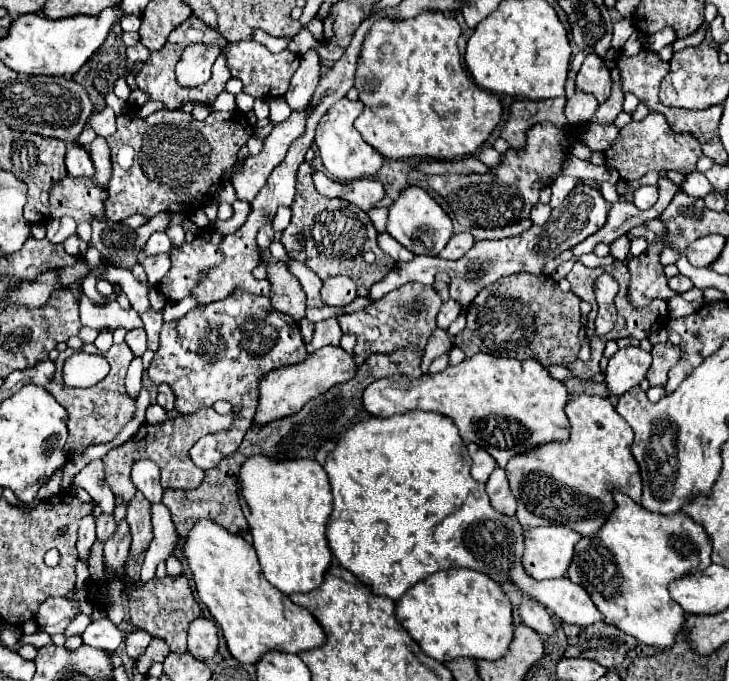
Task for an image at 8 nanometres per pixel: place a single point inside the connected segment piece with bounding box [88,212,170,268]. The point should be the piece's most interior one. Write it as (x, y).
(118, 241)

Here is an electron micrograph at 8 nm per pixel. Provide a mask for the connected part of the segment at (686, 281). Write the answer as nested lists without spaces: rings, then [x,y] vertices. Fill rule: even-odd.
[[[678,274],[678,276],[670,278],[670,280],[668,280],[668,284],[670,284],[670,288],[672,288],[674,292],[680,292],[680,294],[684,294],[686,290],[690,290],[690,288],[692,288],[690,278],[686,278],[686,276],[682,276],[682,274]]]

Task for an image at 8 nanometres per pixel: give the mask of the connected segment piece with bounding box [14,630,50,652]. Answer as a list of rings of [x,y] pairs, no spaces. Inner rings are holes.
[[[36,630],[34,634],[24,634],[22,638],[20,638],[20,642],[14,646],[14,652],[18,652],[20,650],[20,646],[24,646],[24,644],[32,644],[32,646],[36,646],[36,650],[40,650],[42,646],[46,646],[46,644],[50,644],[50,636],[46,634],[46,632],[42,632],[42,630]]]

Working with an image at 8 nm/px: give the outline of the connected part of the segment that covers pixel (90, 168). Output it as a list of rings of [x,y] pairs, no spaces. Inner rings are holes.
[[[70,146],[66,152],[66,172],[72,178],[90,178],[94,174],[94,164],[90,160],[90,154],[82,146]]]

